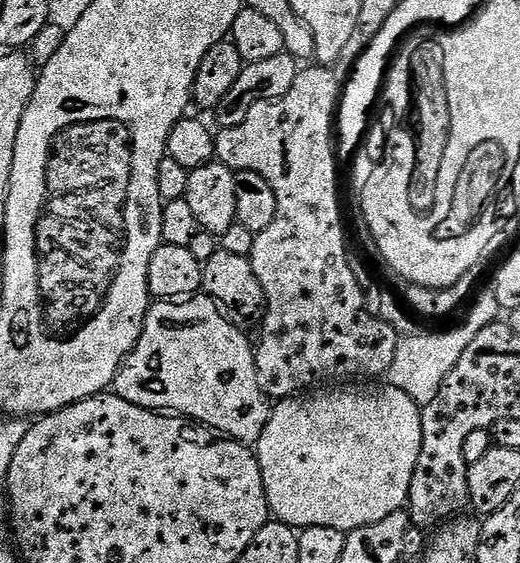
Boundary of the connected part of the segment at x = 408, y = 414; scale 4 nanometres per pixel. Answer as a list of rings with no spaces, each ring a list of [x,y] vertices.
[[[330,386],[327,392],[318,392],[319,390],[310,390],[305,394],[299,394],[296,396],[290,396],[286,400],[279,400],[271,407],[270,417],[268,422],[264,426],[264,434],[260,434],[256,445],[256,455],[258,458],[258,465],[260,466],[260,478],[264,478],[264,490],[266,491],[266,497],[270,503],[270,510],[275,520],[281,520],[283,524],[290,525],[295,530],[301,530],[303,528],[311,528],[312,526],[332,526],[332,530],[340,530],[341,532],[348,533],[352,530],[356,530],[360,526],[372,526],[372,522],[381,522],[384,518],[388,518],[390,514],[396,514],[403,511],[407,507],[410,499],[410,487],[412,486],[412,474],[416,474],[416,458],[420,458],[420,442],[422,441],[422,410],[416,403],[412,402],[412,398],[408,398],[408,394],[404,394],[404,390],[399,388],[391,388],[389,386],[383,387],[381,392],[378,388],[350,388],[354,386]]]

